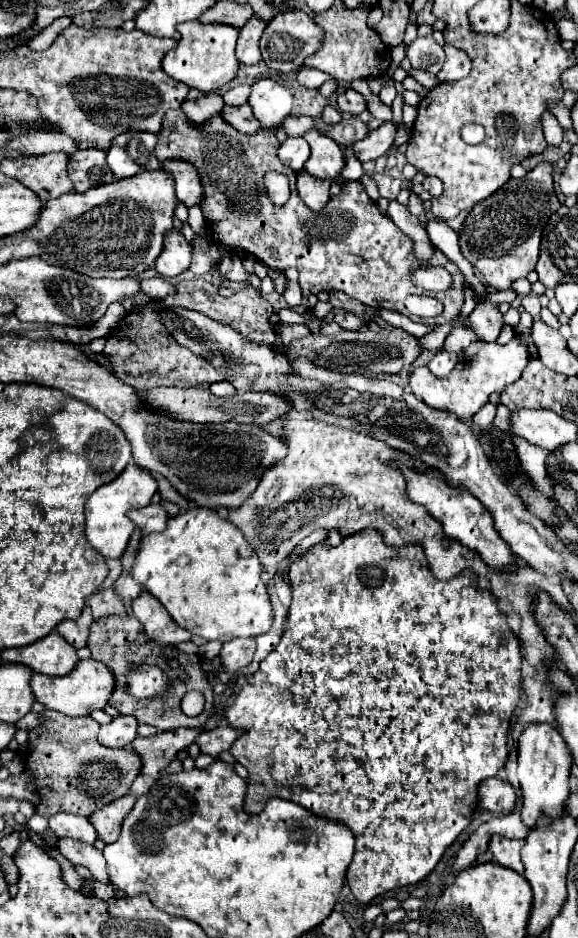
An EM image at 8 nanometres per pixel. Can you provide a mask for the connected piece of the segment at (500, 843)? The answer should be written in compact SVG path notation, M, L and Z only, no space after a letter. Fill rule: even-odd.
M494 836L490 840L488 850L494 854L494 862L498 862L500 866L512 868L516 872L524 872L524 864L520 860L520 850L524 846L524 840L516 840L516 838L502 838L502 836Z

